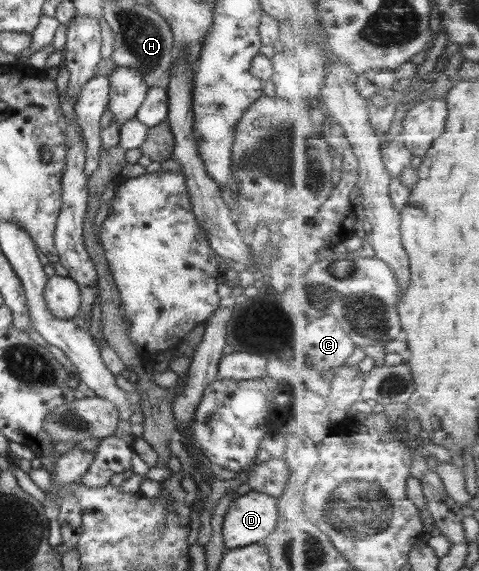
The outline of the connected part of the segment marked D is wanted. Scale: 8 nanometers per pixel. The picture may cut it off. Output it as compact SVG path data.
M250 490L234 498L221 525L225 549L260 544L275 528L277 519L276 500L269 495Z

